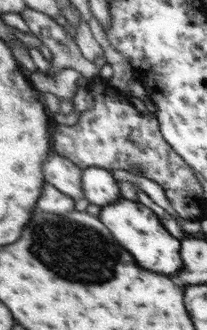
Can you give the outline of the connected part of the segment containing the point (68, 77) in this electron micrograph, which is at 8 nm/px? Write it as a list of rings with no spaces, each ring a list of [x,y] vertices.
[[[64,69],[51,76],[37,71],[28,73],[28,77],[41,93],[52,93],[57,98],[69,99],[72,102],[75,93],[77,93],[77,85],[81,73],[76,69]]]

